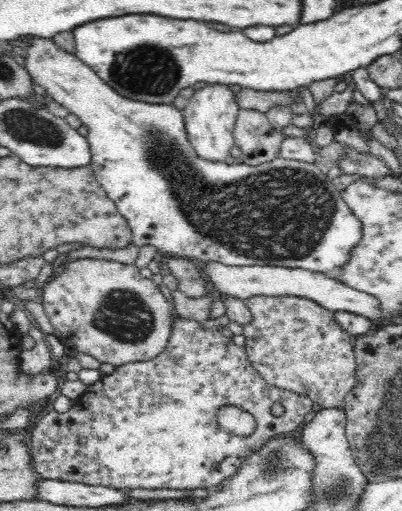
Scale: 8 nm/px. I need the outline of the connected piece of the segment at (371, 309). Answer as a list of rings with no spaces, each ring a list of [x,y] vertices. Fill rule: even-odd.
[[[221,263],[205,264],[203,272],[207,275],[209,284],[215,286],[218,293],[234,296],[242,301],[254,296],[295,296],[311,299],[330,311],[354,312],[372,320],[381,320],[383,313],[379,309],[377,299],[366,292],[357,291],[354,288],[340,283],[337,279],[328,278],[320,272],[311,272],[298,268],[281,268],[275,266],[234,266],[228,267]]]

